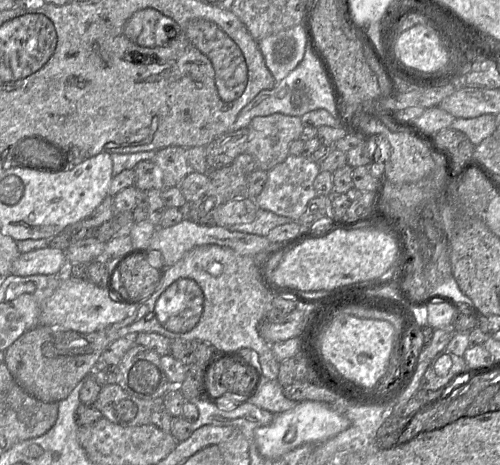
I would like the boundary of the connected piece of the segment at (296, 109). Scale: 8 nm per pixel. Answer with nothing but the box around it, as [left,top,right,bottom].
[234,45,335,129]

